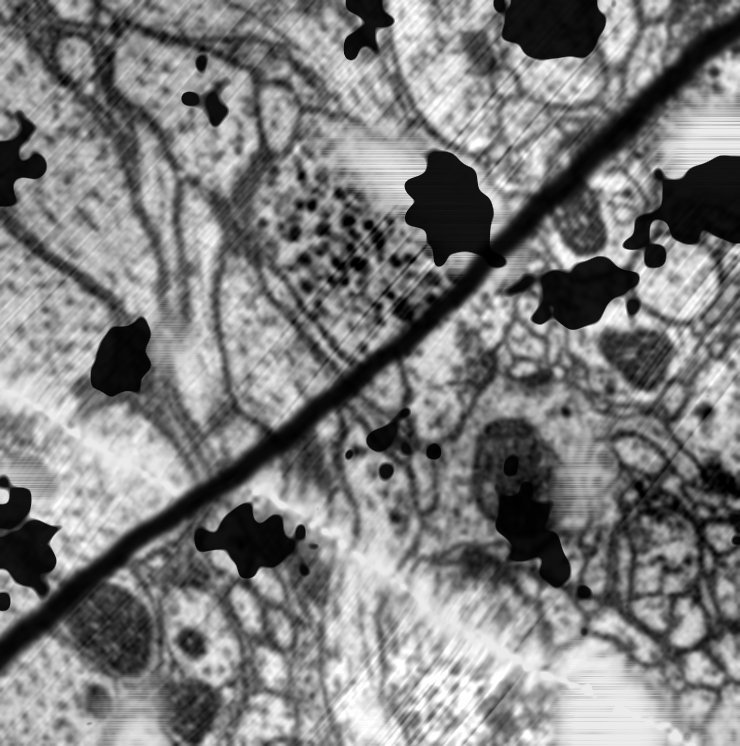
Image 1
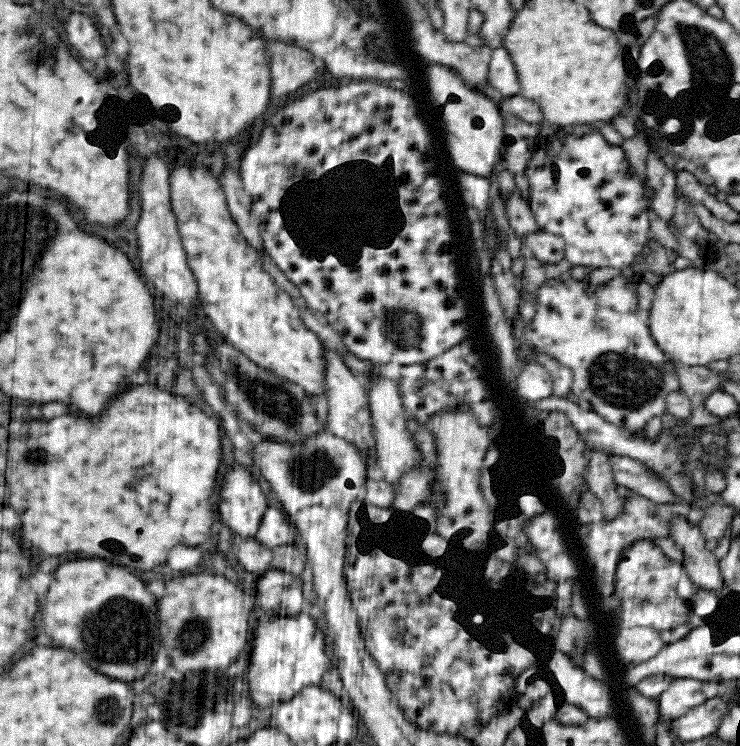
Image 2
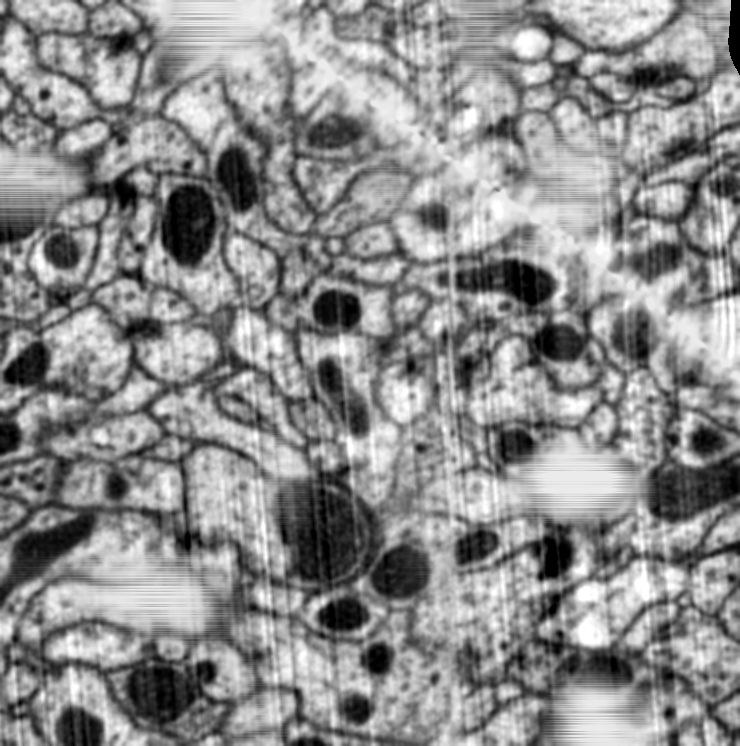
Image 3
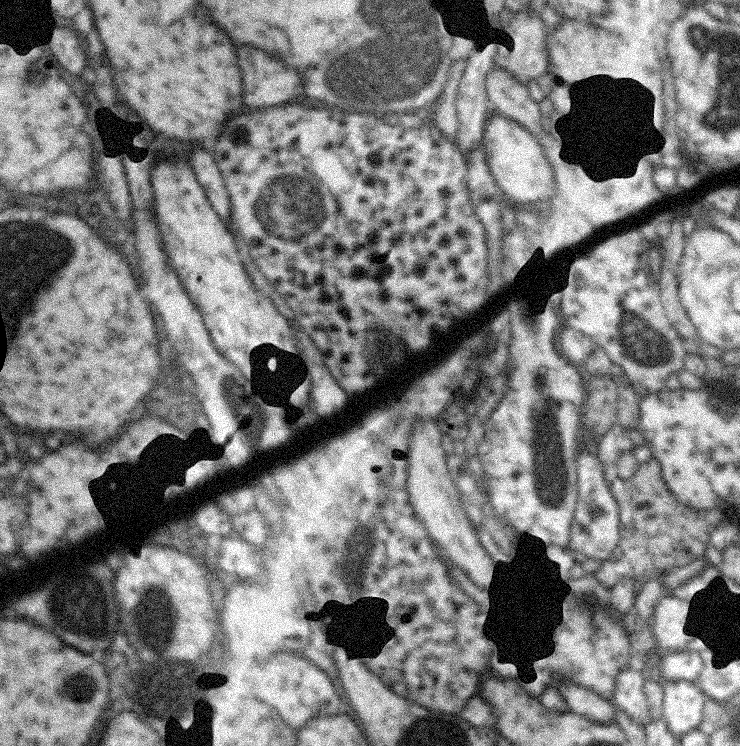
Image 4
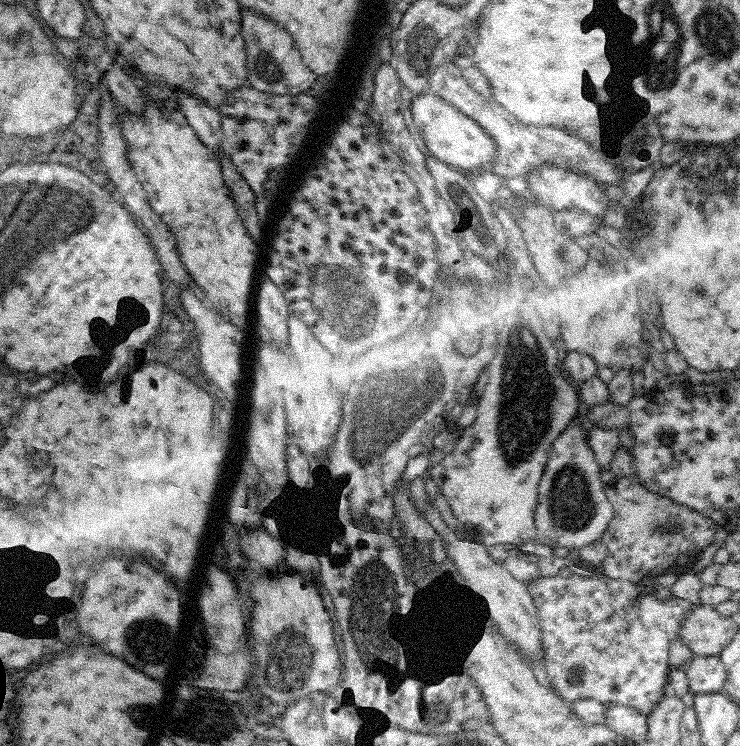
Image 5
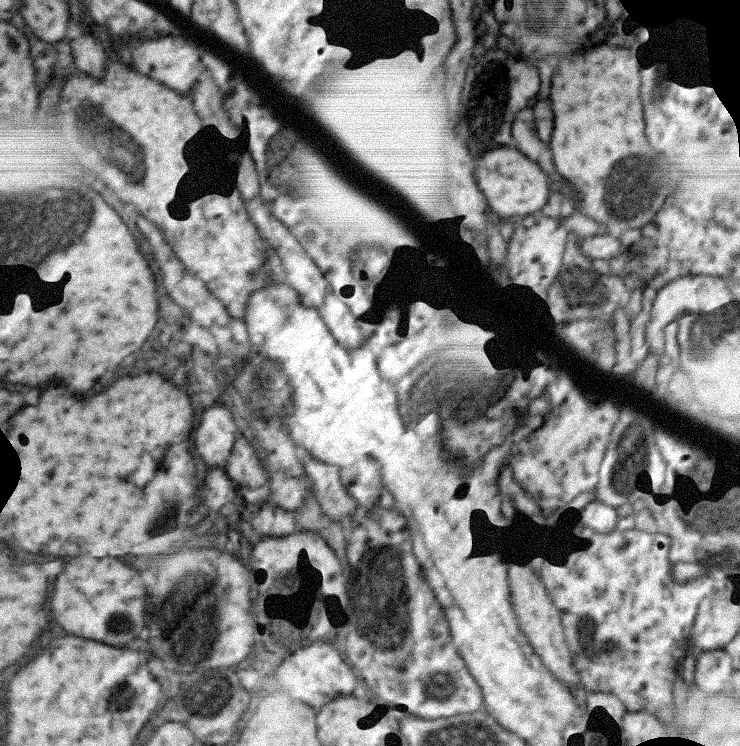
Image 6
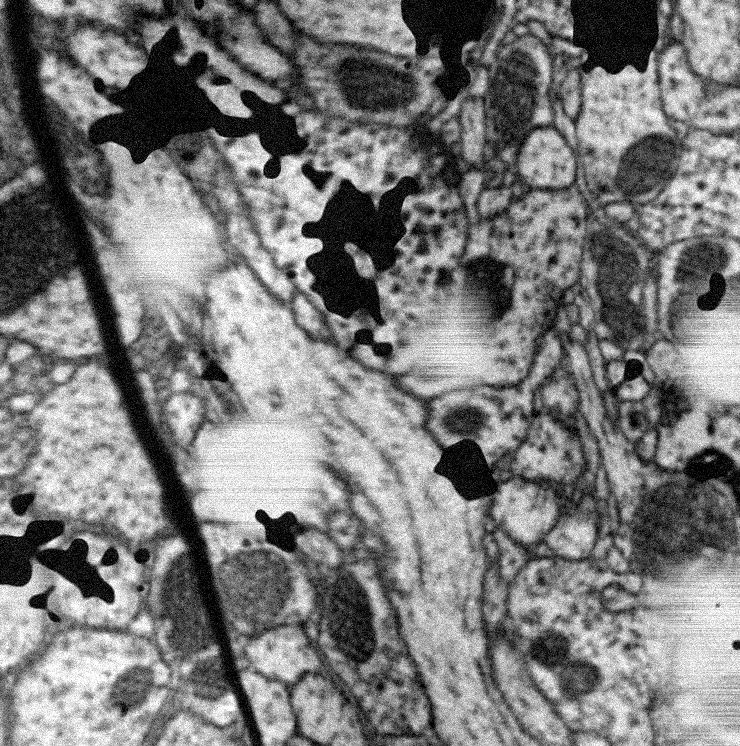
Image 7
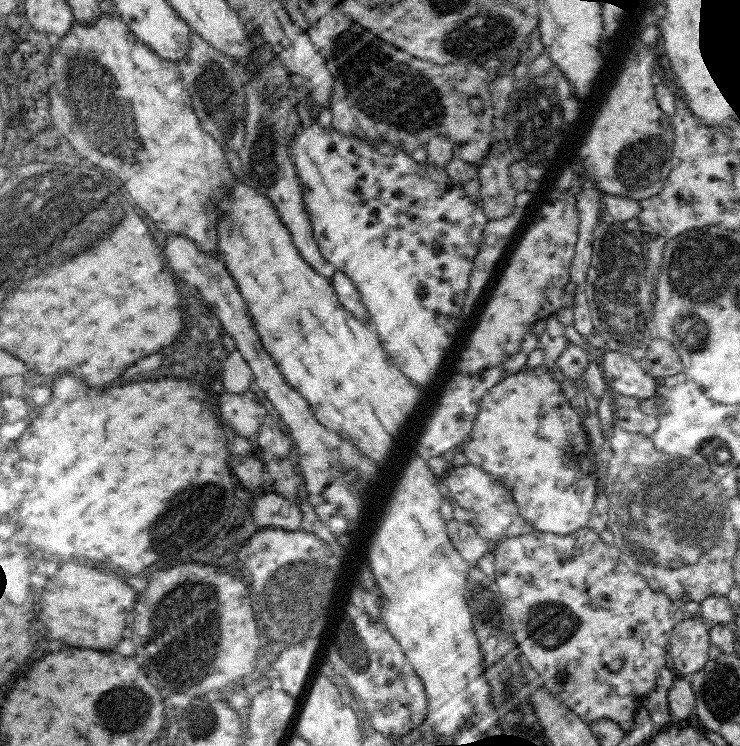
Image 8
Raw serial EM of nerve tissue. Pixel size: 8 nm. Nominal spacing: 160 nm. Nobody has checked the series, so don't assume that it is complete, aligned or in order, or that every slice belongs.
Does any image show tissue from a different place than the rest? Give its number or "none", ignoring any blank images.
3

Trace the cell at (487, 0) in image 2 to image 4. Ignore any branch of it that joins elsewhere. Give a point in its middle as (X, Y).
(523, 51)

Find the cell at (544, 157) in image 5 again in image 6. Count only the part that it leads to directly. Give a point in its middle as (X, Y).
(526, 138)

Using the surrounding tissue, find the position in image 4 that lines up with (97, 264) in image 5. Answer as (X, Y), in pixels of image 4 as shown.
(95, 305)

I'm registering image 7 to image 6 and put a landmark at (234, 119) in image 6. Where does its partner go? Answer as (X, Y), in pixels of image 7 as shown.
(200, 152)

